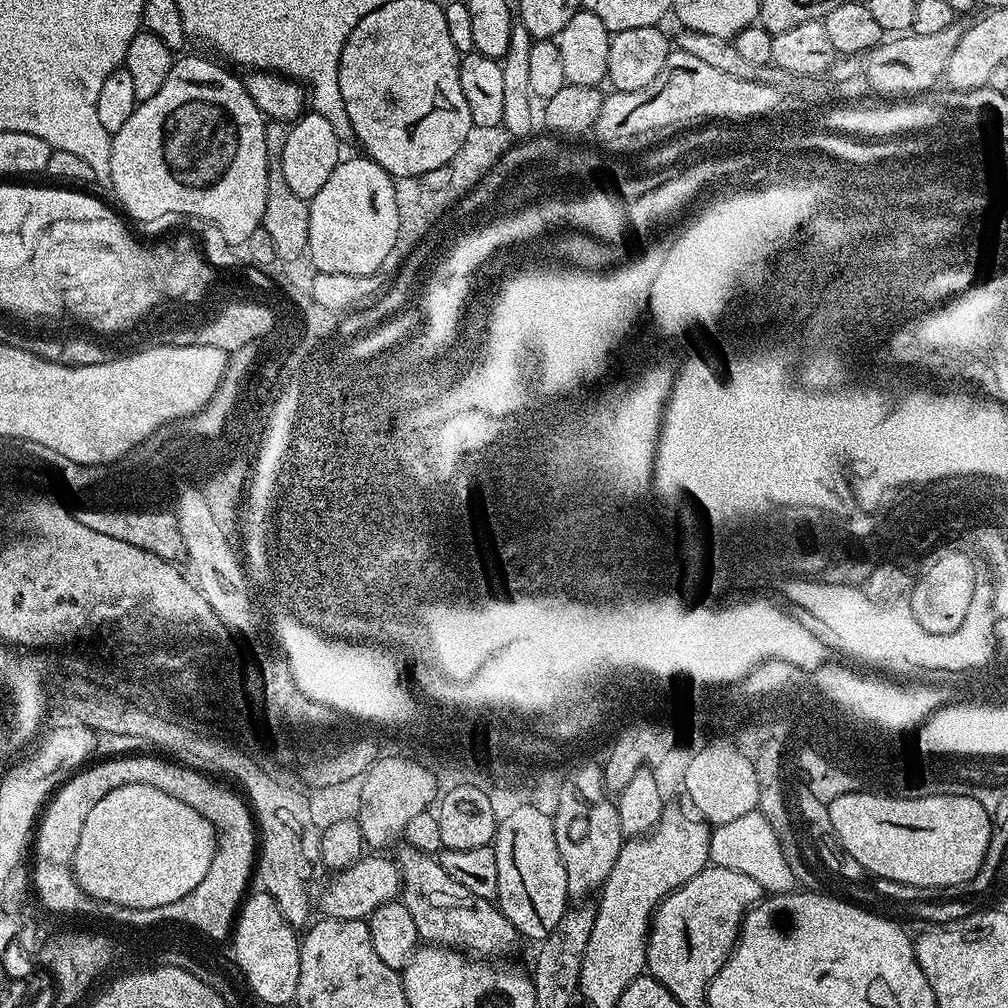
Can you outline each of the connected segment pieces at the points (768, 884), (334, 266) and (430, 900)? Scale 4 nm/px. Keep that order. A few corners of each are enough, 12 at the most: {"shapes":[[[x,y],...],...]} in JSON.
{"shapes":[[[759,811],[713,827],[708,859],[768,894],[798,880]],[[337,164],[308,204],[316,272],[371,276],[400,234],[393,177]],[[435,855],[394,856],[421,941],[476,958],[518,940]]]}

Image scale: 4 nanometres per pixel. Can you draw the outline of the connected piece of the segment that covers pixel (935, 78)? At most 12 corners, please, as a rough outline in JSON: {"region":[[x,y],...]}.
{"region":[[963,23],[900,34],[862,60],[865,90],[919,97],[941,83]]}

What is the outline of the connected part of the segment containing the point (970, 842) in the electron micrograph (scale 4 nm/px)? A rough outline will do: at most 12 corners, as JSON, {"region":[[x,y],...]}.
{"region":[[844,793],[832,835],[865,873],[958,886],[992,819],[974,796]]}

